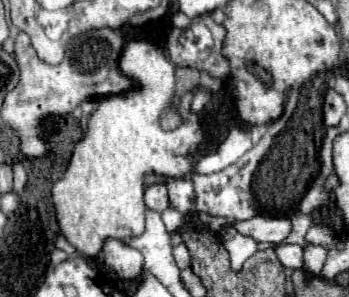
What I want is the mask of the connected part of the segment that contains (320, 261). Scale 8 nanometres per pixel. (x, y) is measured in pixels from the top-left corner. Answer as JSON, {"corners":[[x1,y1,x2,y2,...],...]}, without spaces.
{"corners":[[308,244,308,246,304,248,304,260,306,260,304,270,306,270,308,274,318,276,324,266,324,258,327,257,327,251,323,246]]}

